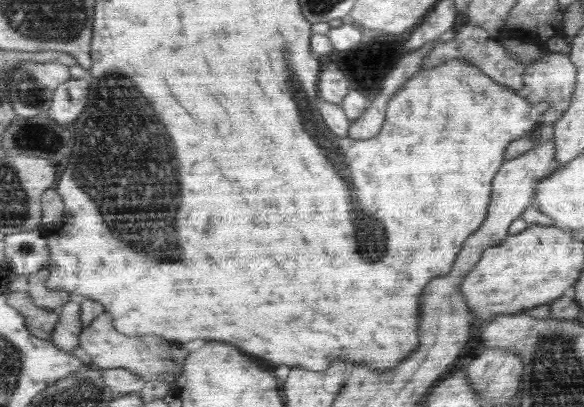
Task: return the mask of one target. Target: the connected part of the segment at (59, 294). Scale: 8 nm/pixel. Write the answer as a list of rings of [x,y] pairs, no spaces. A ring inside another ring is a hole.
[[[43,268],[28,276],[27,292],[34,303],[42,308],[49,308],[59,311],[64,303],[67,303],[71,293],[63,290],[51,290],[45,286],[45,281],[49,279],[49,268]]]

